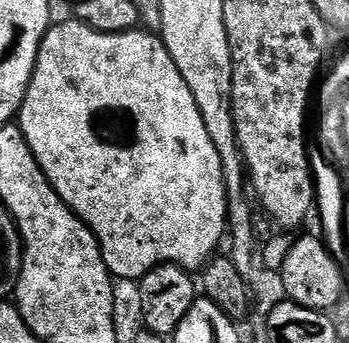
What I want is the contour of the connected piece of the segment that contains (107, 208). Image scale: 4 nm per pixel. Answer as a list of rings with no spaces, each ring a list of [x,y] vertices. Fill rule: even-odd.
[[[80,21],[72,22],[54,22],[43,37],[37,64],[19,112],[23,137],[57,196],[92,229],[110,275],[118,280],[140,281],[160,263],[173,263],[190,273],[196,272],[213,258],[220,248],[217,246],[221,238],[222,241],[226,238],[229,225],[229,194],[225,188],[223,161],[219,161],[219,149],[215,149],[215,141],[211,141],[207,125],[203,125],[203,113],[199,113],[199,105],[195,105],[195,97],[191,97],[191,89],[187,89],[187,81],[183,81],[183,73],[179,73],[175,61],[171,61],[171,53],[167,53],[164,41],[156,34],[145,29],[99,32]]]

